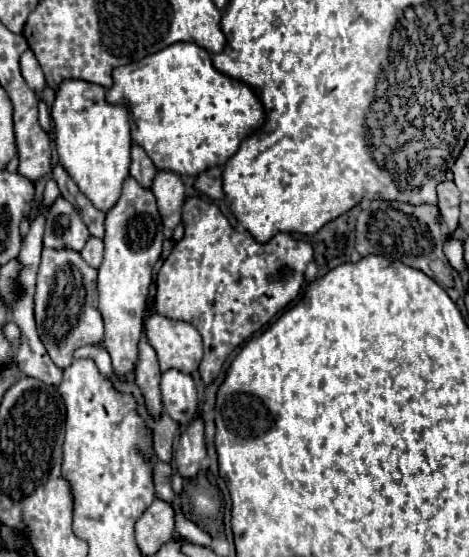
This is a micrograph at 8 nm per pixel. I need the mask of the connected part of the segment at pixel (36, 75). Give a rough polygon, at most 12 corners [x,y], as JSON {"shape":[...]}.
{"shape":[[31,50],[21,54],[21,74],[31,90],[43,90],[45,78]]}

